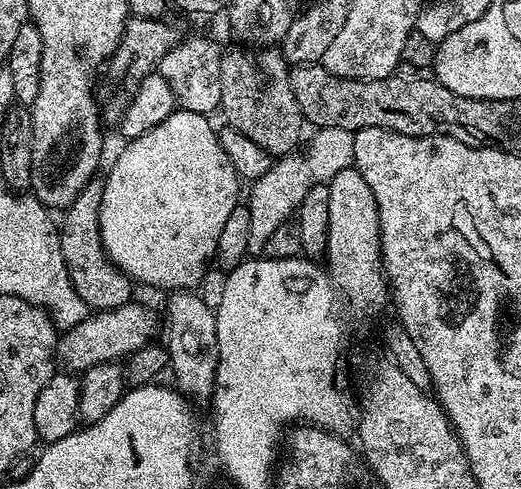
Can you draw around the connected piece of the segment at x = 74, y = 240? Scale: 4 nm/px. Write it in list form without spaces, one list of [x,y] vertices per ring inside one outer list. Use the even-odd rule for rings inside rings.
[[[98,181],[88,182],[70,206],[66,207],[67,214],[61,218],[59,226],[59,239],[61,252],[65,256],[65,268],[69,272],[69,280],[73,280],[73,288],[77,288],[77,296],[85,300],[85,304],[92,311],[116,310],[132,301],[132,279],[113,264],[111,257],[103,251],[101,228],[99,227],[99,213],[103,188]]]

